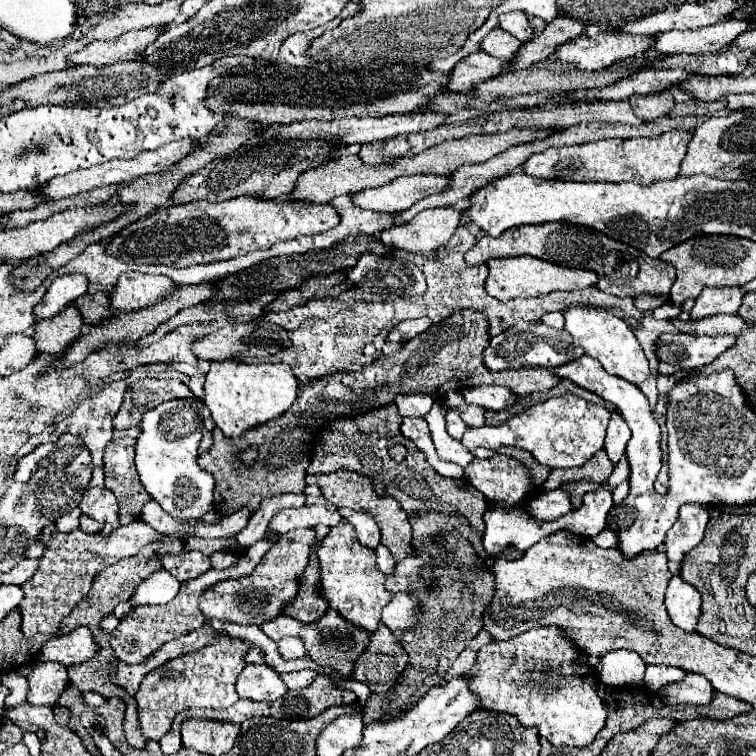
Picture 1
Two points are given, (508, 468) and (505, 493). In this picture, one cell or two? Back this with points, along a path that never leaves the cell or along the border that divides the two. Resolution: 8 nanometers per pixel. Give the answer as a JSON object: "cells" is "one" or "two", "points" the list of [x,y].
{"cells":"one","points":[[510,480]]}

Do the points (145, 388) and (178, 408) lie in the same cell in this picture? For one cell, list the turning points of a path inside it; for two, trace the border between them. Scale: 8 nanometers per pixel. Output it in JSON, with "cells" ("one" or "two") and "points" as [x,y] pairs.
{"cells":"two","points":[[139,426],[141,414],[154,409],[154,407],[161,405],[164,401],[195,398]]}

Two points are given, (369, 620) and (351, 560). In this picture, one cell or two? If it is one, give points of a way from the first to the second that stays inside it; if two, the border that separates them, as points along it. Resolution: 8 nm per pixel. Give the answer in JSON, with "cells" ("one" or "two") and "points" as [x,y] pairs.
{"cells":"one","points":[[367,614]]}

